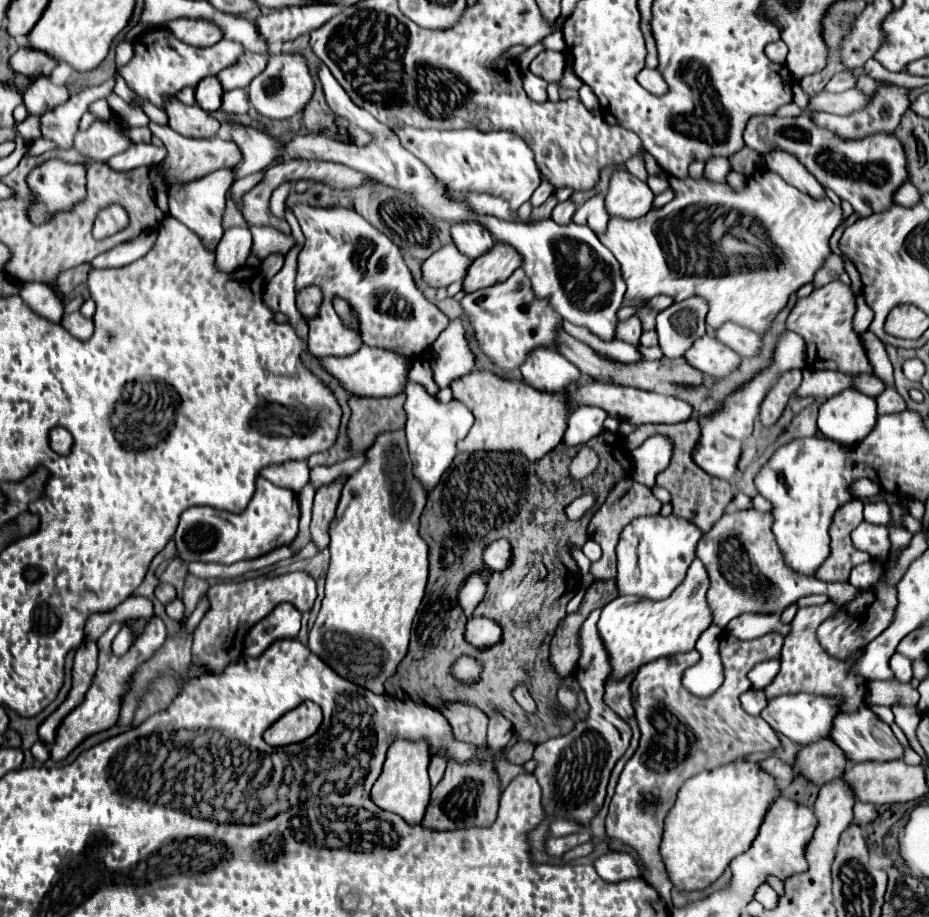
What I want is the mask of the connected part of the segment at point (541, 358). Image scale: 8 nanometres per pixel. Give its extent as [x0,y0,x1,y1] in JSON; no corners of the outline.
[520,347,582,393]

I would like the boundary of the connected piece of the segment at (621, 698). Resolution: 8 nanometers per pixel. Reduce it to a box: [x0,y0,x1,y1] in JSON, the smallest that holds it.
[604,677,634,721]

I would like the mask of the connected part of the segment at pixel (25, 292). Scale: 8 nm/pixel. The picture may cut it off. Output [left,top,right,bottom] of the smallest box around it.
[20,283,64,323]

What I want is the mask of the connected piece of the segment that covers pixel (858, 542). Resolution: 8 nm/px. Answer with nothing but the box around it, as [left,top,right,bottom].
[852,521,890,561]

